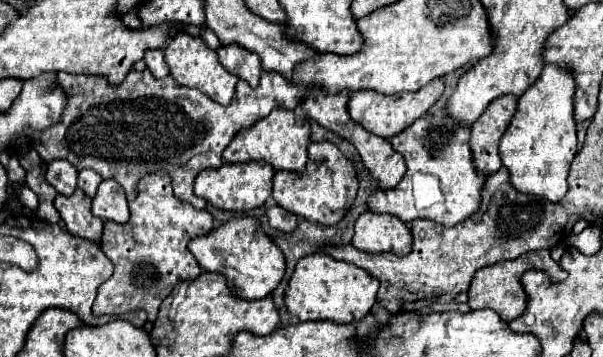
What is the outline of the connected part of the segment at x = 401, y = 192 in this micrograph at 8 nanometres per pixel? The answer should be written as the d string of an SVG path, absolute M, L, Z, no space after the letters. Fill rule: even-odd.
M427 113L413 121L405 131L391 139L393 149L399 151L407 163L407 173L395 189L371 195L369 209L373 213L395 215L401 221L425 217L449 227L475 215L481 207L481 189L487 175L481 175L473 165L469 133L471 127L467 123L457 123L457 119L447 113Z

